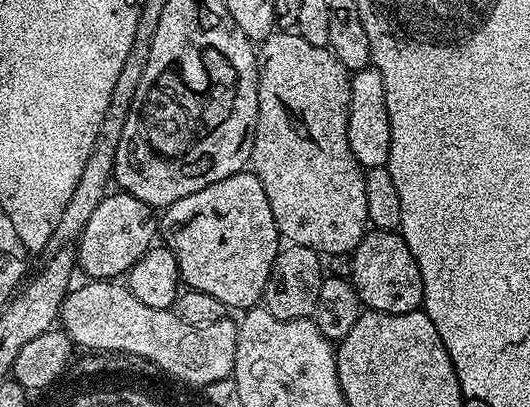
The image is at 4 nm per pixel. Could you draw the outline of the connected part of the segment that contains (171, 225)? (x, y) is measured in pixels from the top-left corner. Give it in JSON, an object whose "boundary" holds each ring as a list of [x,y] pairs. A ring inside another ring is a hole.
{"boundary":[[[235,173],[218,183],[210,183],[210,187],[202,187],[202,191],[194,191],[194,195],[186,195],[186,199],[178,199],[159,214],[158,233],[174,255],[180,280],[187,288],[214,295],[229,310],[247,311],[261,304],[270,267],[274,267],[276,254],[282,248],[282,238],[276,230],[266,191],[262,191],[262,183],[255,173]]]}

